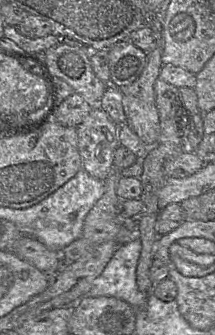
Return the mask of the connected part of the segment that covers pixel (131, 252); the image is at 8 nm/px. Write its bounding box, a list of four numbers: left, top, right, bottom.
[87,238,144,309]

